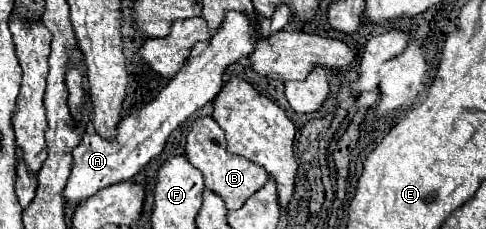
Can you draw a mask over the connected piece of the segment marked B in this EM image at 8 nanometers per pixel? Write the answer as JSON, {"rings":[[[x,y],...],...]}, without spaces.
{"rings":[[[203,117],[203,119],[197,119],[193,123],[193,127],[191,127],[189,135],[187,135],[185,151],[187,151],[189,163],[203,173],[205,189],[219,195],[225,201],[227,209],[239,209],[269,179],[269,173],[263,167],[251,163],[249,159],[245,159],[241,155],[233,155],[233,153],[227,151],[225,133],[217,125],[217,121],[211,119],[211,117]]]}

